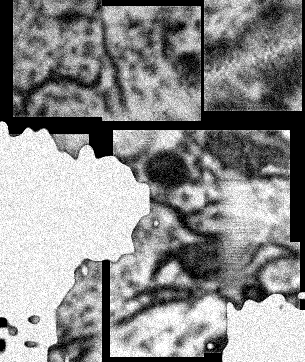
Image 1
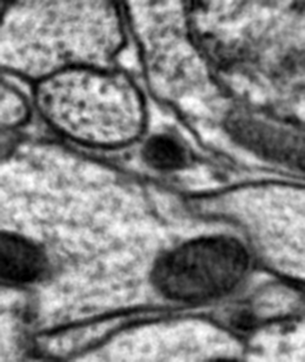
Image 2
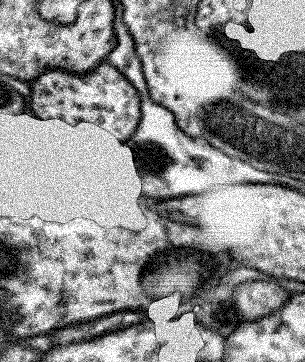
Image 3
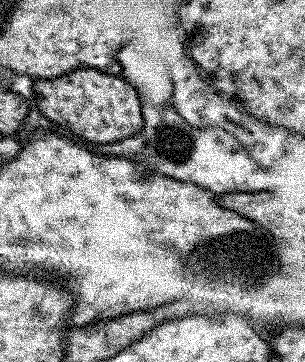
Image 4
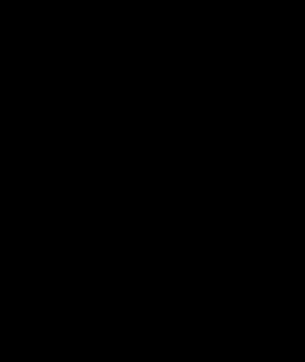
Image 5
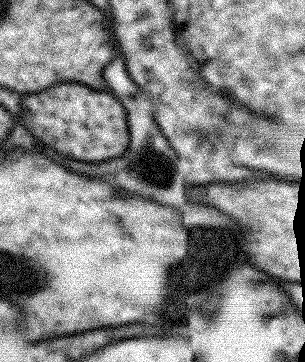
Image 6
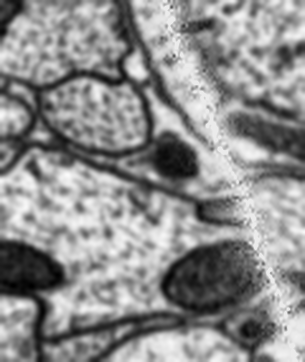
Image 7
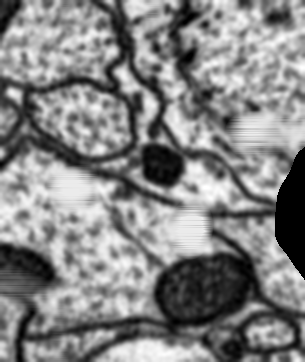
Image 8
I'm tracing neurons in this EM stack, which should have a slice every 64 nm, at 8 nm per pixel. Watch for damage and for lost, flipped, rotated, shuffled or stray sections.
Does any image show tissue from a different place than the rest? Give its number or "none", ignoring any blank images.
none

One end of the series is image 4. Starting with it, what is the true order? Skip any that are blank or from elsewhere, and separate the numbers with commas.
4, 8, 6, 7, 2, 1, 3

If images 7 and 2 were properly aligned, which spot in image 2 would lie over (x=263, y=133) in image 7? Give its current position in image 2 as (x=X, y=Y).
(x=266, y=141)

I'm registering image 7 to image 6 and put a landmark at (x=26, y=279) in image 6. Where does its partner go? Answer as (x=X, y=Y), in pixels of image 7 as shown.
(x=53, y=273)

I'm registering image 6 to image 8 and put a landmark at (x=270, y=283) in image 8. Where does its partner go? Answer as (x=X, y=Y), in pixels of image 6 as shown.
(x=269, y=252)

